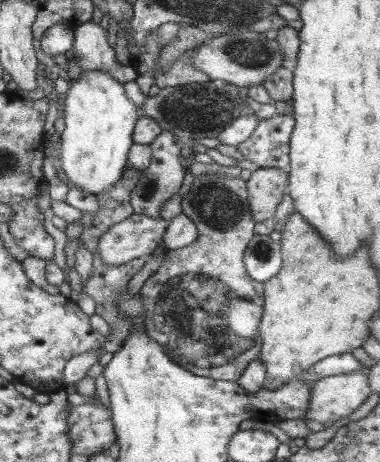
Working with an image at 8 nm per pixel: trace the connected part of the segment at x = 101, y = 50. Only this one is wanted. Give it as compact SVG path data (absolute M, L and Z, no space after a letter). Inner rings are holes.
M92 20L74 30L74 45L71 53L83 71L116 69L115 50L107 43L107 39L103 27Z

